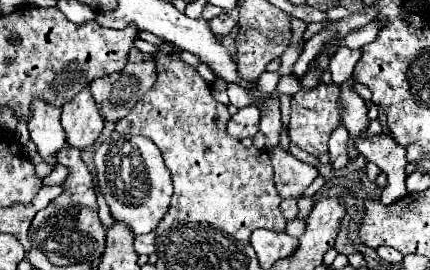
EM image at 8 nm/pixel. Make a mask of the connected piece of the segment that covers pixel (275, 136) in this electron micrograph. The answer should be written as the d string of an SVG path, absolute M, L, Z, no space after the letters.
M277 98L267 100L267 104L261 110L263 110L261 132L267 136L267 148L275 148L275 146L279 146L279 136L281 136L281 130L283 130L279 100Z

